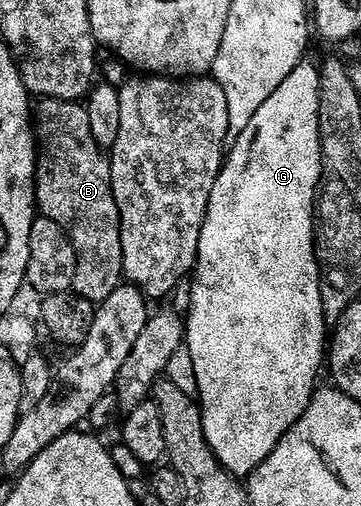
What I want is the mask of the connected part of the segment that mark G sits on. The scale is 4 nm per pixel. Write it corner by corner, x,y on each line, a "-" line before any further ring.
303,62
280,82
276,94
252,114
252,122
244,126
244,134
233,141
222,166
222,173
216,178
216,186
212,186
212,198
208,202
208,214
200,234
198,247
198,263
192,273
194,285
190,288
190,317
185,317
186,338
184,344
192,352
193,365
196,368
196,380
199,390
196,399
202,410
204,434
208,446
212,446
212,454
227,468
233,476
248,478
276,450
280,438
288,434
288,430
304,414
304,410
313,398
316,385
319,383
318,371
323,371
324,357
328,352
328,325
322,301
322,274
318,267
316,251
316,201
322,182
322,139
320,138
320,82
322,74
319,65

